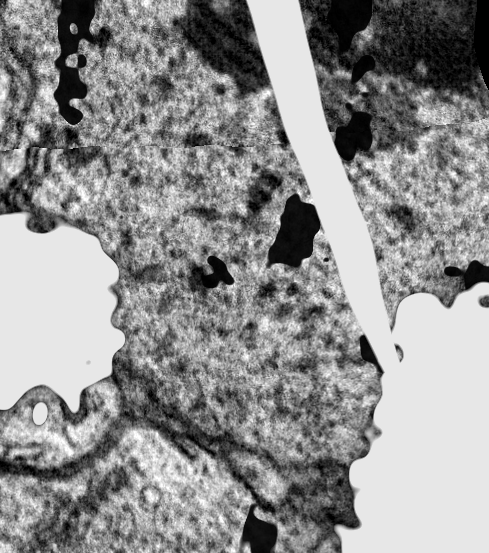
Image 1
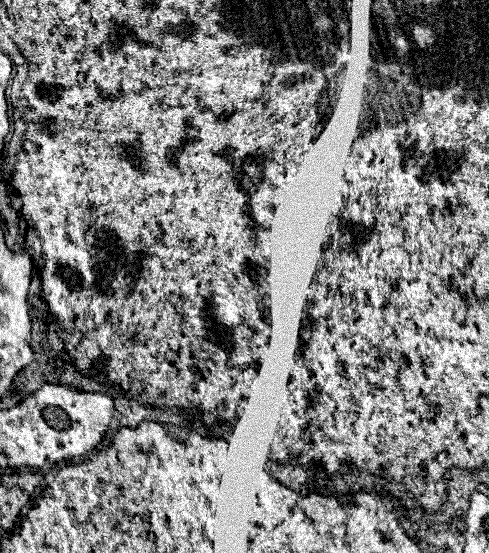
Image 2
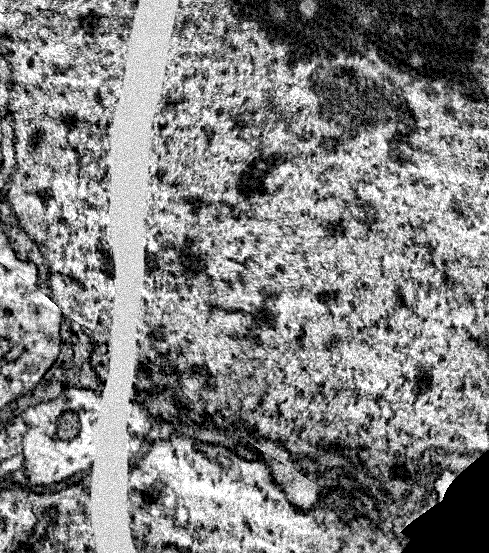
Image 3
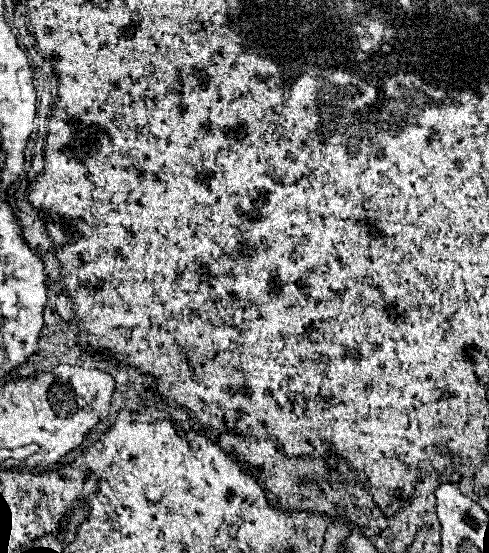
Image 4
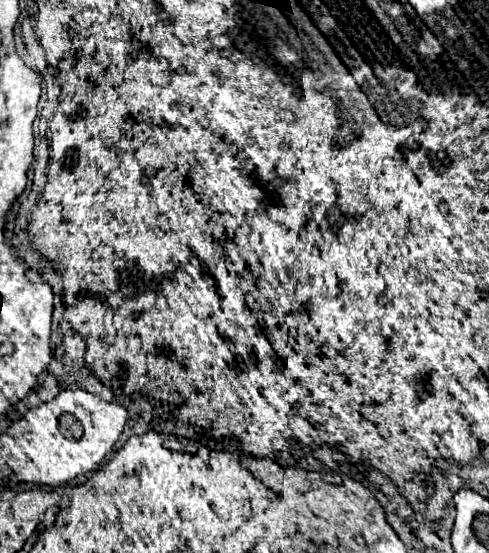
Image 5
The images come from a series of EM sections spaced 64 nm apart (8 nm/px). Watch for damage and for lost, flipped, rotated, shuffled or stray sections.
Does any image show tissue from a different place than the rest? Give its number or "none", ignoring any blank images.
none

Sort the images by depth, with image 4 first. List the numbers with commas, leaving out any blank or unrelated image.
4, 1, 3, 5, 2

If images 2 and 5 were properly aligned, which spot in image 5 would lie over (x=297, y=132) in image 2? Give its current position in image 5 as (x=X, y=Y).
(x=319, y=133)

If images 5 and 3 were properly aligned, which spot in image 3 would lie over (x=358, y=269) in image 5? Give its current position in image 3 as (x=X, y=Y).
(x=369, y=266)

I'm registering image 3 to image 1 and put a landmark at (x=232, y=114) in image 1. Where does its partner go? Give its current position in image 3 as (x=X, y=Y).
(x=281, y=86)

